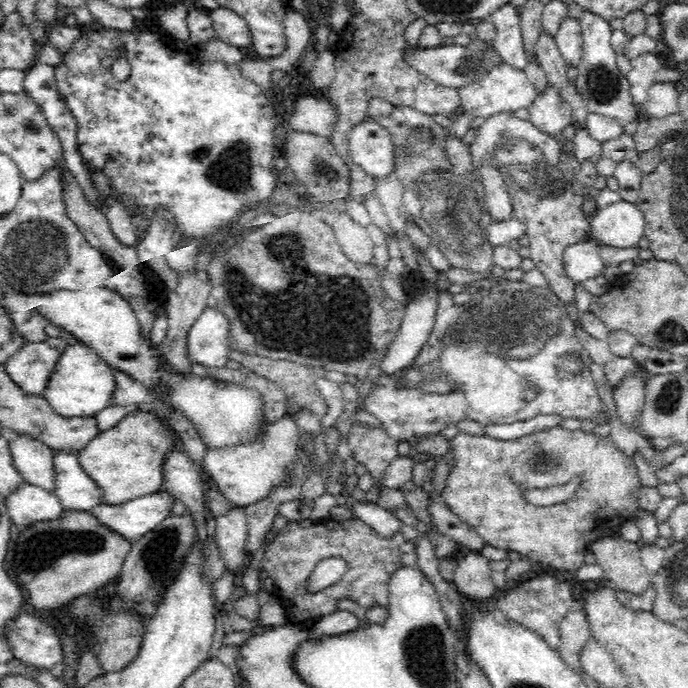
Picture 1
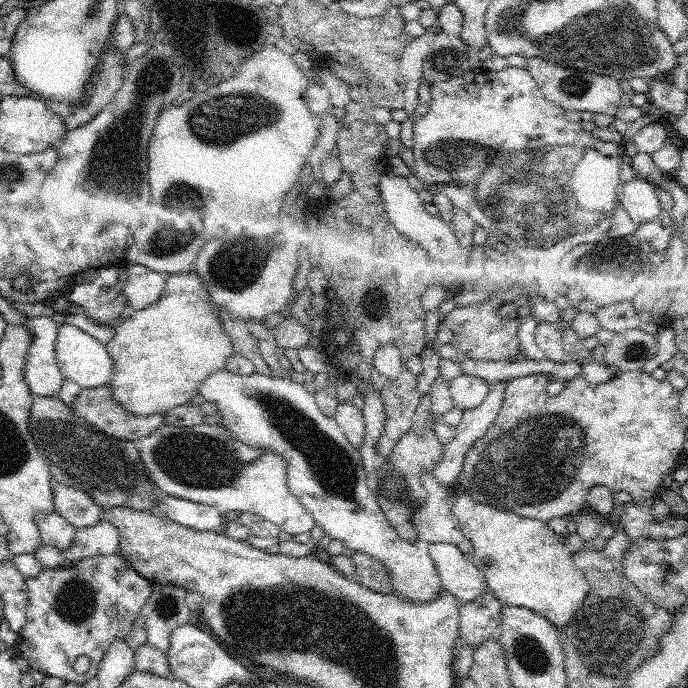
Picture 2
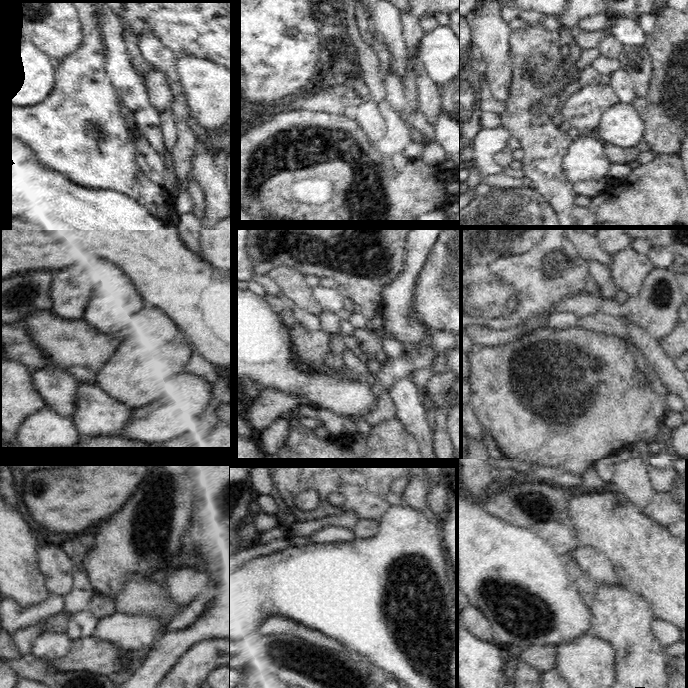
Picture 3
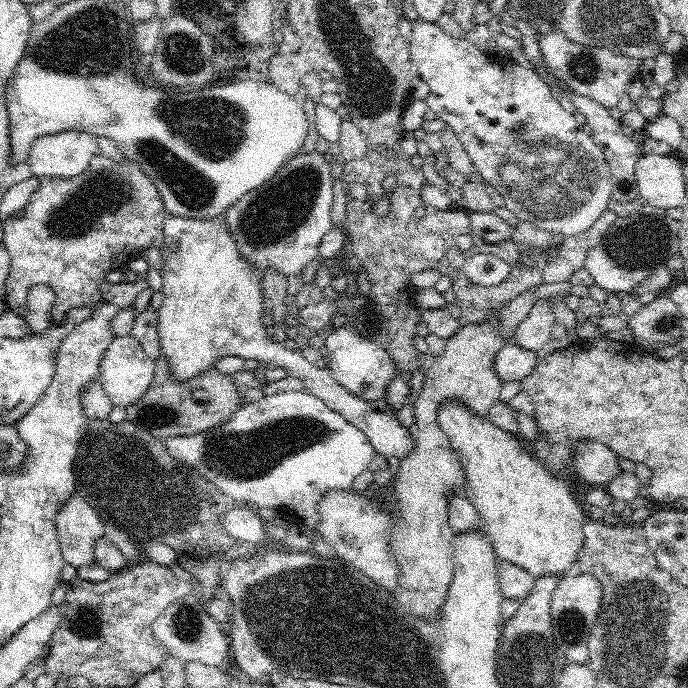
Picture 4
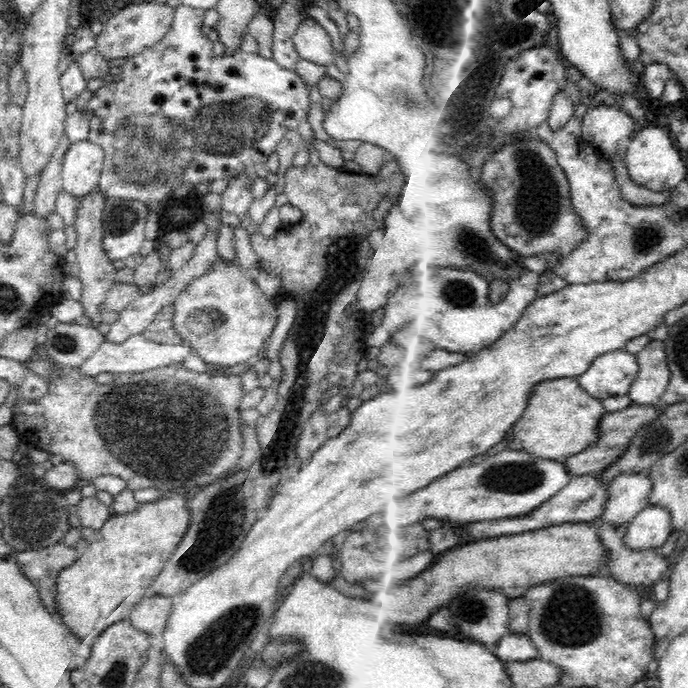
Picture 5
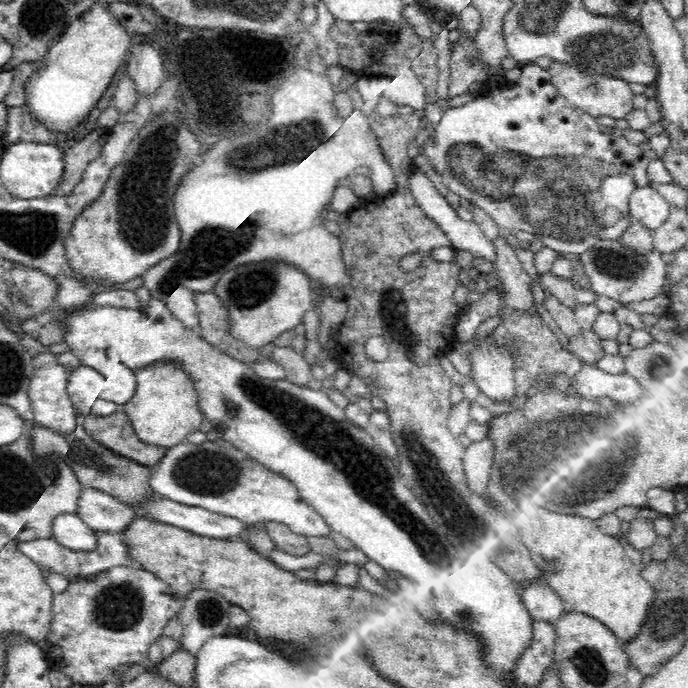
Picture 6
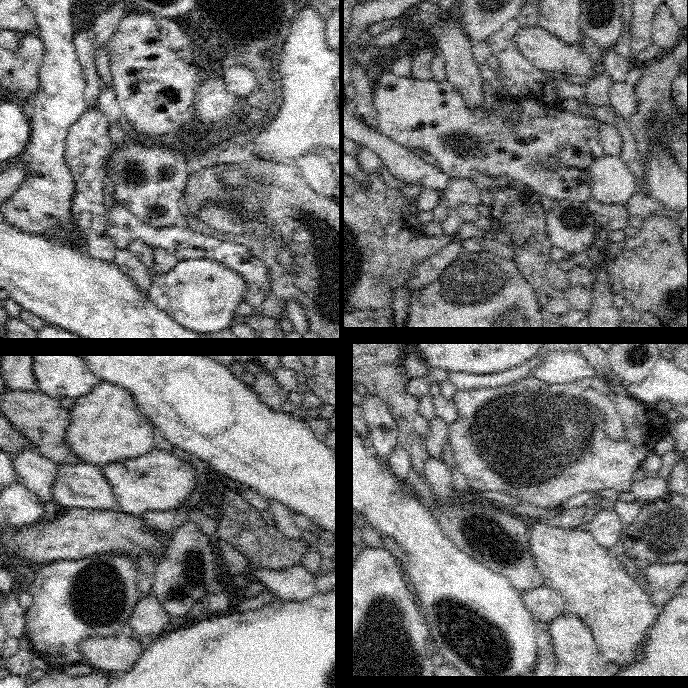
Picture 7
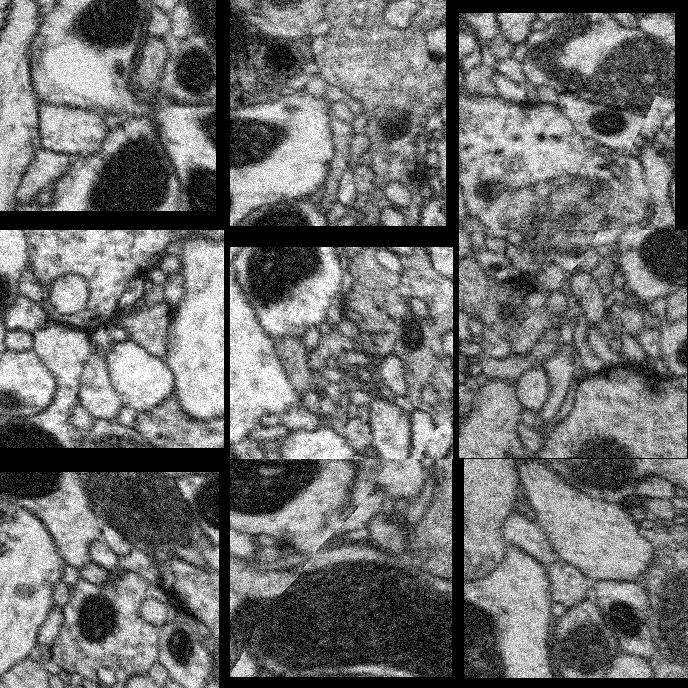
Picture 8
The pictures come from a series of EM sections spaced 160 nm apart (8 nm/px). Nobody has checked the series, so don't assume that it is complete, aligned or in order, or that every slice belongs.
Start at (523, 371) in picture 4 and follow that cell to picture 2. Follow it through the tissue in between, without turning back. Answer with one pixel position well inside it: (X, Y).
(469, 393)

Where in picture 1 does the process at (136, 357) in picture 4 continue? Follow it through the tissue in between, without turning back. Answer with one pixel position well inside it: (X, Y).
(80, 385)

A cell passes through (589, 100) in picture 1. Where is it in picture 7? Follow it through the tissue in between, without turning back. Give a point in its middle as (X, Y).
(601, 11)

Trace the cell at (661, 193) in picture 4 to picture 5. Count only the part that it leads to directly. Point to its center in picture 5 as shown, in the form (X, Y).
(81, 172)

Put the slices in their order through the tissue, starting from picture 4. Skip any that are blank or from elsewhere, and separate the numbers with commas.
4, 8, 2, 6, 5, 7, 3, 1

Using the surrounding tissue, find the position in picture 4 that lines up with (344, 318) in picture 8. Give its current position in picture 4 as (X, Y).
(324, 271)

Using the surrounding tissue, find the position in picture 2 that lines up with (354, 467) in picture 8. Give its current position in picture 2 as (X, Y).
(316, 455)

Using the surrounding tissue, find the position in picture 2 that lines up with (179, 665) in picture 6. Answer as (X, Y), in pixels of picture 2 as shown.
(139, 650)

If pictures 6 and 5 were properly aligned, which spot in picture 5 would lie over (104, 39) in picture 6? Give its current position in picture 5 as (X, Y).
(575, 34)

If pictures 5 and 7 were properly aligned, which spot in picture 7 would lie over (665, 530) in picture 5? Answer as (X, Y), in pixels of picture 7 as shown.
(14, 519)

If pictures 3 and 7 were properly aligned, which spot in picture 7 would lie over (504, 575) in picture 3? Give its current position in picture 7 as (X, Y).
(473, 622)

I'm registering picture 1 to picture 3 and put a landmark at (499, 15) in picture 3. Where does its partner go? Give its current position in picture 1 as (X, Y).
(470, 112)

